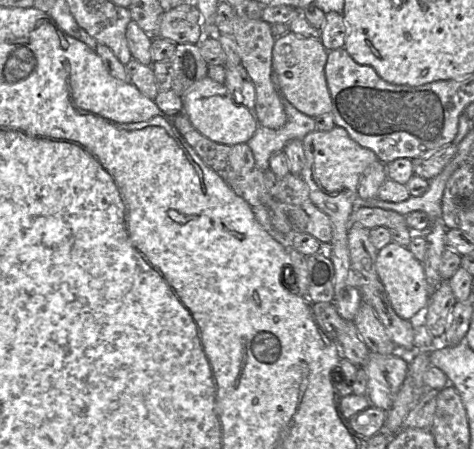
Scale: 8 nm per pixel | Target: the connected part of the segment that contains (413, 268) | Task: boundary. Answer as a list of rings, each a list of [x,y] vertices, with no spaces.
[[[393,241],[378,251],[377,274],[383,284],[395,313],[402,319],[417,321],[430,301],[430,286],[427,283],[423,262],[415,258],[408,247]]]

